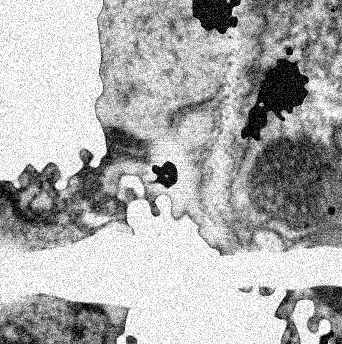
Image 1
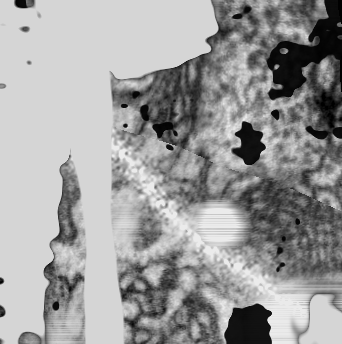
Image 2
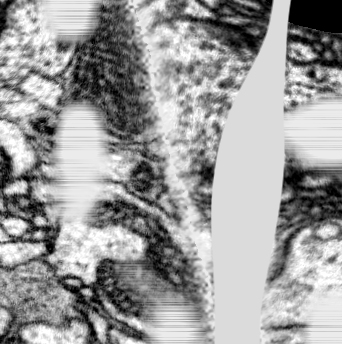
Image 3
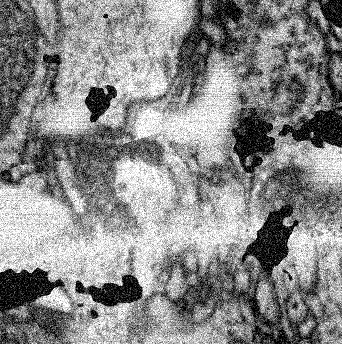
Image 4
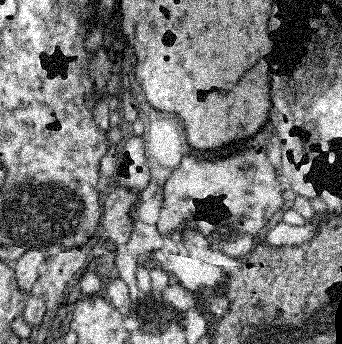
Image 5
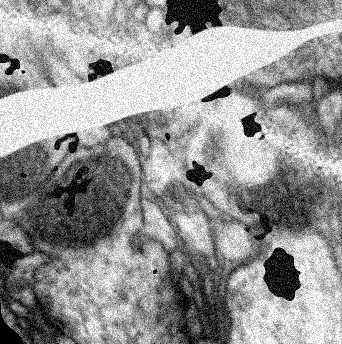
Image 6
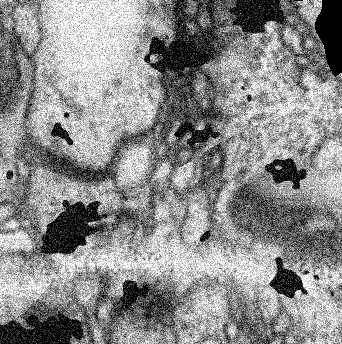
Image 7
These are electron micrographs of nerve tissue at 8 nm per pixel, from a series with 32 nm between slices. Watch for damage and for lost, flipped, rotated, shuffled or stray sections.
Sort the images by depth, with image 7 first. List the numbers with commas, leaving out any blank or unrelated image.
7, 5, 1, 4, 6, 2, 3

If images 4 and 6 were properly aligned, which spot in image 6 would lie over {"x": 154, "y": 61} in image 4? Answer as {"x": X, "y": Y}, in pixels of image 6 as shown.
{"x": 251, "y": 299}

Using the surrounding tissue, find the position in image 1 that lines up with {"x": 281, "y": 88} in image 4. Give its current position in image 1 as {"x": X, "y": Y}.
{"x": 311, "y": 57}

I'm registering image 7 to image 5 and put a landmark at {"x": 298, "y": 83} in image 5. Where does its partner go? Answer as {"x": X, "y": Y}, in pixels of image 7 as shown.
{"x": 2, "y": 95}

